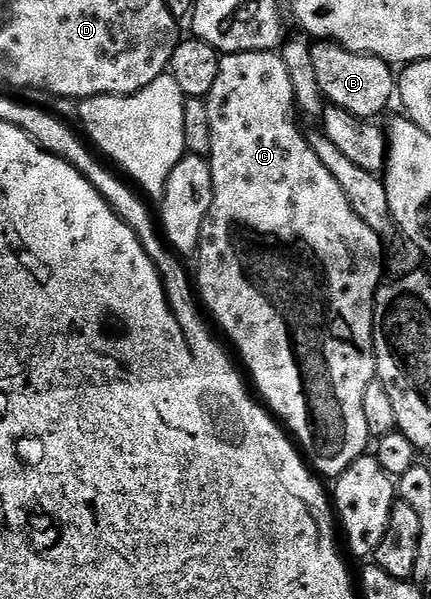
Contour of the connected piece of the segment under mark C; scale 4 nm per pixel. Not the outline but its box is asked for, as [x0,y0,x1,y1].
[194,52,386,479]

